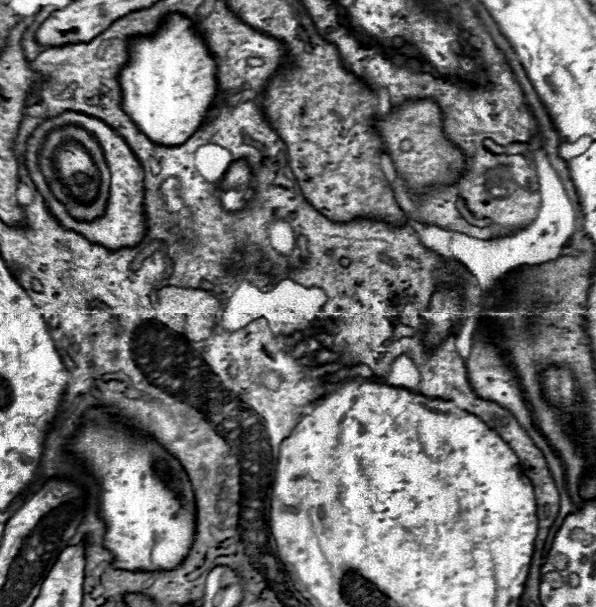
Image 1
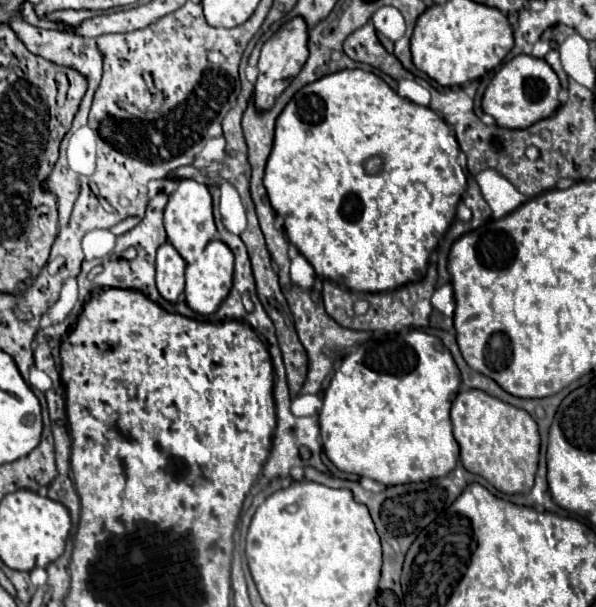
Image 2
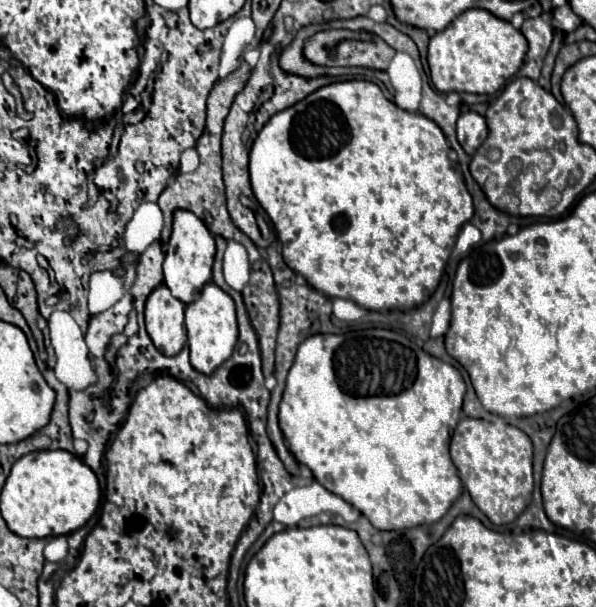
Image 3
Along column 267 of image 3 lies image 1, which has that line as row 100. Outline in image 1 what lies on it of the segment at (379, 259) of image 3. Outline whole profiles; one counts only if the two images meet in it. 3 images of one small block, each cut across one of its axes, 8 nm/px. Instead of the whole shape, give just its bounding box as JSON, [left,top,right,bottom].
[120,14,216,146]

